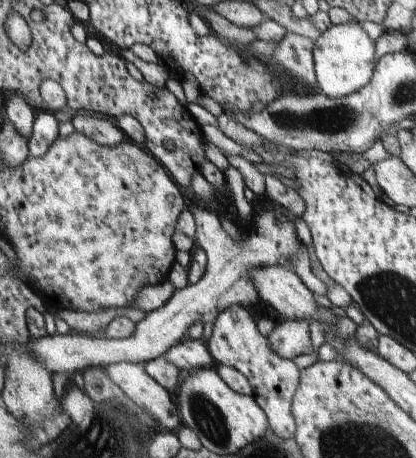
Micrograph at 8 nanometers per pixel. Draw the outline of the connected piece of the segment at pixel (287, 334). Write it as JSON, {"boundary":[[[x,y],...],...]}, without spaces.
{"boundary":[[[286,320],[275,326],[267,336],[271,351],[281,359],[295,359],[301,354],[312,353],[309,324],[305,320]]]}

